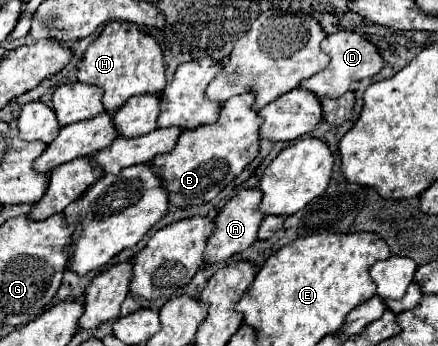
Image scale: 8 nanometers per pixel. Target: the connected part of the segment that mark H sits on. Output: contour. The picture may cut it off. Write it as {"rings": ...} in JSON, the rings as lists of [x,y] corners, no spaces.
{"rings":[[[111,22],[103,28],[99,38],[89,44],[87,52],[83,54],[81,66],[77,70],[77,80],[83,84],[93,84],[103,90],[103,106],[107,114],[113,114],[121,108],[131,96],[137,94],[159,94],[167,80],[165,80],[165,64],[163,52],[155,38],[143,34],[133,24]]]}

